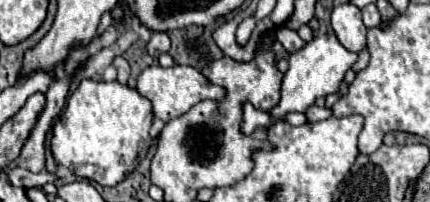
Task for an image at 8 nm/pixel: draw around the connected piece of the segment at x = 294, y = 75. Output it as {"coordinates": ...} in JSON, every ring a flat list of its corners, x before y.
{"coordinates":[[334,33,330,35,320,35,314,37,310,43,304,45,304,49,296,51,288,59,288,71,282,81,282,99,280,103,270,111,262,113,260,109,254,109,252,105,244,105,244,123,242,123,242,133,252,133,258,127,268,127,280,119,286,117,290,111,300,111,304,113,318,97,326,97,330,93,336,93,340,81,344,79,344,73,358,61,358,53,352,53,344,49]]}

